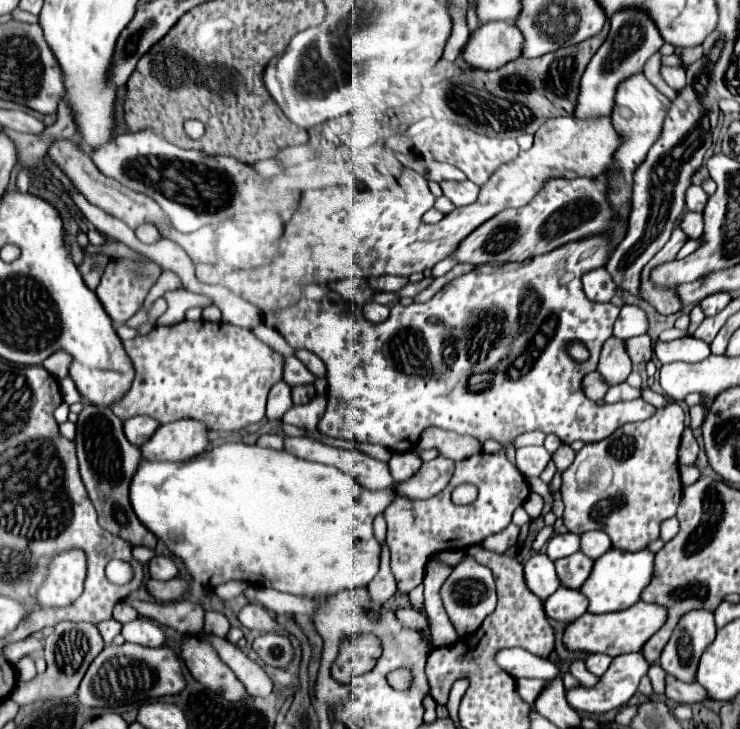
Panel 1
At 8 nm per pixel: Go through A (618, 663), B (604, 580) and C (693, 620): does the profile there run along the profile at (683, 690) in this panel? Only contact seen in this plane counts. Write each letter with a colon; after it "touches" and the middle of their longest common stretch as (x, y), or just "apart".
A: apart
B: apart
C: touches (680, 678)

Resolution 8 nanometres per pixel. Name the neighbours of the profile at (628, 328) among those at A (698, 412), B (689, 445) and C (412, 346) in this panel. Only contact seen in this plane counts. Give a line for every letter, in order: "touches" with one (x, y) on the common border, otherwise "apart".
A: apart
B: apart
C: touches (615, 321)

